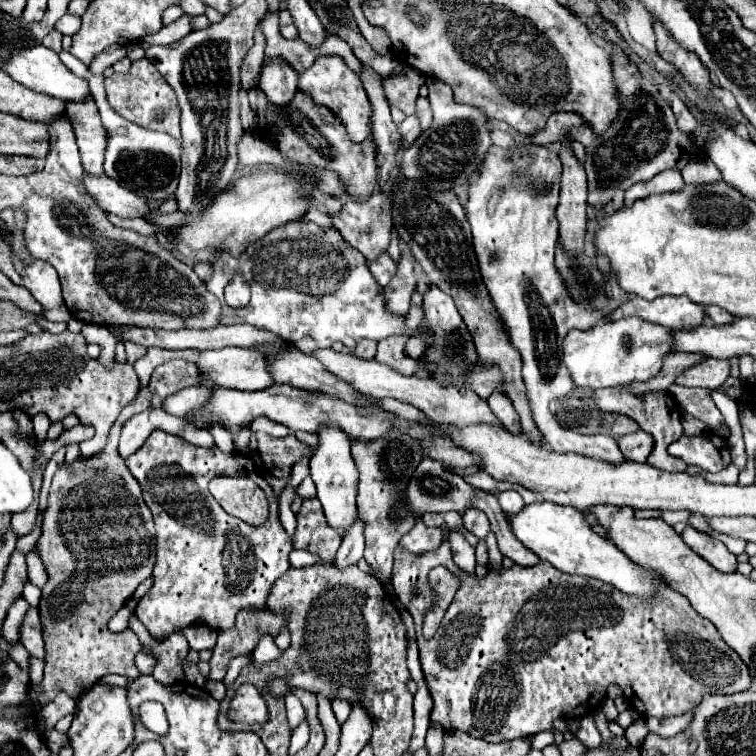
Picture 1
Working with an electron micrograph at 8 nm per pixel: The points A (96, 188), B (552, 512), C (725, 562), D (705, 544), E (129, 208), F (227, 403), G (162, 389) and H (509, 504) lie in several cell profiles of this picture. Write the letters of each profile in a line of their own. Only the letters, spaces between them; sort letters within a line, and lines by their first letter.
A E
B
C D
F
G
H

